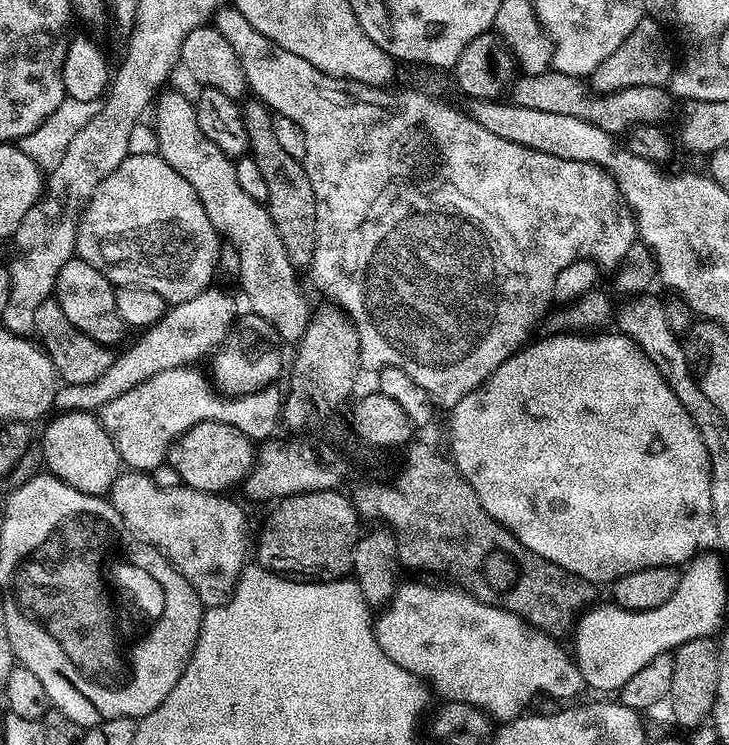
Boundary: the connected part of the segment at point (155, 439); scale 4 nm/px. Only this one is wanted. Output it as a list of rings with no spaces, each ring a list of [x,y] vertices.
[[[193,367],[162,370],[146,382],[118,394],[99,409],[98,419],[101,426],[110,434],[118,450],[121,461],[129,469],[151,473],[153,468],[168,459],[168,448],[190,426],[203,420],[226,422],[253,442],[263,442],[273,435],[272,432],[282,420],[282,392],[279,387],[269,386],[249,396],[225,398],[210,385],[209,379],[199,376]]]

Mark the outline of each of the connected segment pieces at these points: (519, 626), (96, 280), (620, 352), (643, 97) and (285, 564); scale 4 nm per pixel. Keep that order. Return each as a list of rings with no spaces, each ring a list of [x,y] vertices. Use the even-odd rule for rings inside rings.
[[[404,583],[397,587],[386,610],[381,611],[381,616],[377,615],[374,620],[376,641],[390,662],[423,680],[435,695],[437,692],[445,696],[445,701],[474,706],[496,722],[515,720],[539,692],[545,692],[556,701],[568,702],[571,696],[585,691],[586,685],[575,659],[556,645],[559,643],[531,630],[512,612],[475,600],[454,586],[448,587]]]
[[[73,258],[62,266],[56,279],[54,298],[58,306],[62,306],[62,314],[70,318],[70,322],[78,330],[82,330],[99,344],[116,346],[126,333],[126,325],[118,314],[116,288],[98,269],[87,264],[85,260]]]
[[[604,334],[548,335],[552,336],[544,336],[541,340],[533,339],[531,342],[525,344],[520,351],[514,353],[513,356],[506,358],[506,362],[502,362],[502,366],[498,366],[498,370],[494,370],[494,374],[490,374],[490,378],[486,378],[486,382],[482,382],[474,391],[466,394],[466,398],[462,398],[462,402],[458,402],[450,409],[450,416],[452,416],[452,452],[450,451],[450,459],[452,463],[456,465],[457,470],[466,478],[466,482],[472,487],[474,494],[478,494],[478,502],[482,502],[482,506],[486,511],[506,531],[512,532],[514,538],[518,538],[518,542],[522,542],[522,546],[526,546],[534,554],[538,554],[542,558],[554,562],[554,566],[566,570],[570,576],[589,580],[591,584],[597,586],[603,586],[603,584],[604,586],[608,586],[611,585],[613,580],[622,578],[626,574],[634,574],[634,570],[646,570],[647,568],[657,568],[658,566],[676,568],[677,566],[687,565],[688,561],[701,551],[702,545],[700,545],[700,539],[703,538],[704,531],[709,531],[712,528],[712,503],[710,502],[710,478],[712,475],[710,474],[710,458],[706,456],[706,442],[702,442],[702,434],[698,434],[698,426],[694,426],[690,414],[686,414],[686,410],[682,406],[682,402],[678,402],[674,390],[670,390],[670,386],[664,381],[662,374],[658,374],[658,366],[654,366],[654,362],[650,362],[650,358],[646,358],[644,351],[629,336],[623,334],[615,334],[616,336],[600,336]]]
[[[549,70],[542,74],[517,75],[510,84],[511,103],[549,114],[570,114],[589,120],[594,126],[613,134],[624,134],[641,124],[664,126],[672,116],[674,97],[664,86],[634,86],[617,92],[595,94],[579,76]]]
[[[340,490],[303,492],[297,496],[287,496],[285,500],[275,501],[273,508],[276,509],[269,514],[260,536],[258,532],[258,543],[254,548],[255,559],[271,572],[291,574],[308,582],[345,579],[352,572],[352,555],[356,541],[362,535],[362,529],[356,521],[356,512],[352,509],[351,502],[342,493]]]

